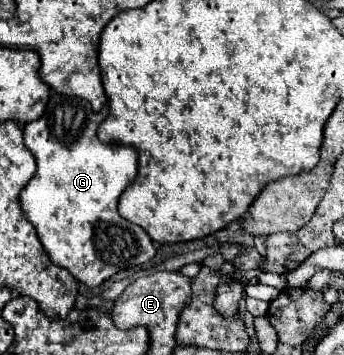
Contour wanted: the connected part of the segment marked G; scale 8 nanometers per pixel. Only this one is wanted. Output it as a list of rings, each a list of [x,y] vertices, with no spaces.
[[[51,93],[45,113],[25,125],[23,141],[25,147],[37,161],[37,173],[27,183],[27,187],[19,193],[19,205],[27,221],[37,231],[39,241],[43,243],[51,261],[59,267],[65,267],[77,281],[97,287],[111,275],[125,269],[125,263],[139,263],[139,247],[153,247],[149,235],[125,221],[117,213],[119,195],[133,183],[137,175],[137,149],[129,145],[107,145],[99,141],[97,127],[107,117],[109,109],[105,107],[99,113],[93,113],[91,103],[81,97],[65,97],[59,93]]]

